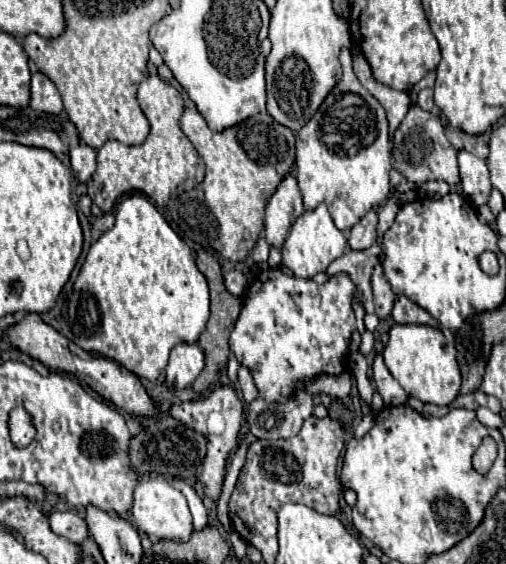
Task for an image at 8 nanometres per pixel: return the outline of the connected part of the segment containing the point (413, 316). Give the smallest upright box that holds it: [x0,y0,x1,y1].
[391,295,439,329]

